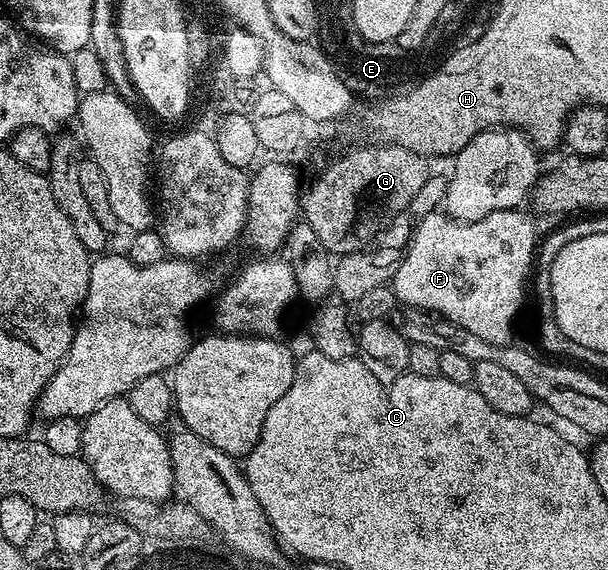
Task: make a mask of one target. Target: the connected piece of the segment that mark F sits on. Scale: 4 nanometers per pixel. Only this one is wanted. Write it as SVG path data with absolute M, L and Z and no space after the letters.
M521 208L493 211L476 222L455 221L442 211L427 212L423 216L426 218L415 227L410 246L406 249L408 295L405 304L412 309L433 313L436 317L445 317L447 321L464 327L464 331L472 331L472 335L488 339L488 343L511 344L514 316L522 305L526 289L528 293L530 265L532 269L536 261L536 242L540 237L533 219L522 212Z

